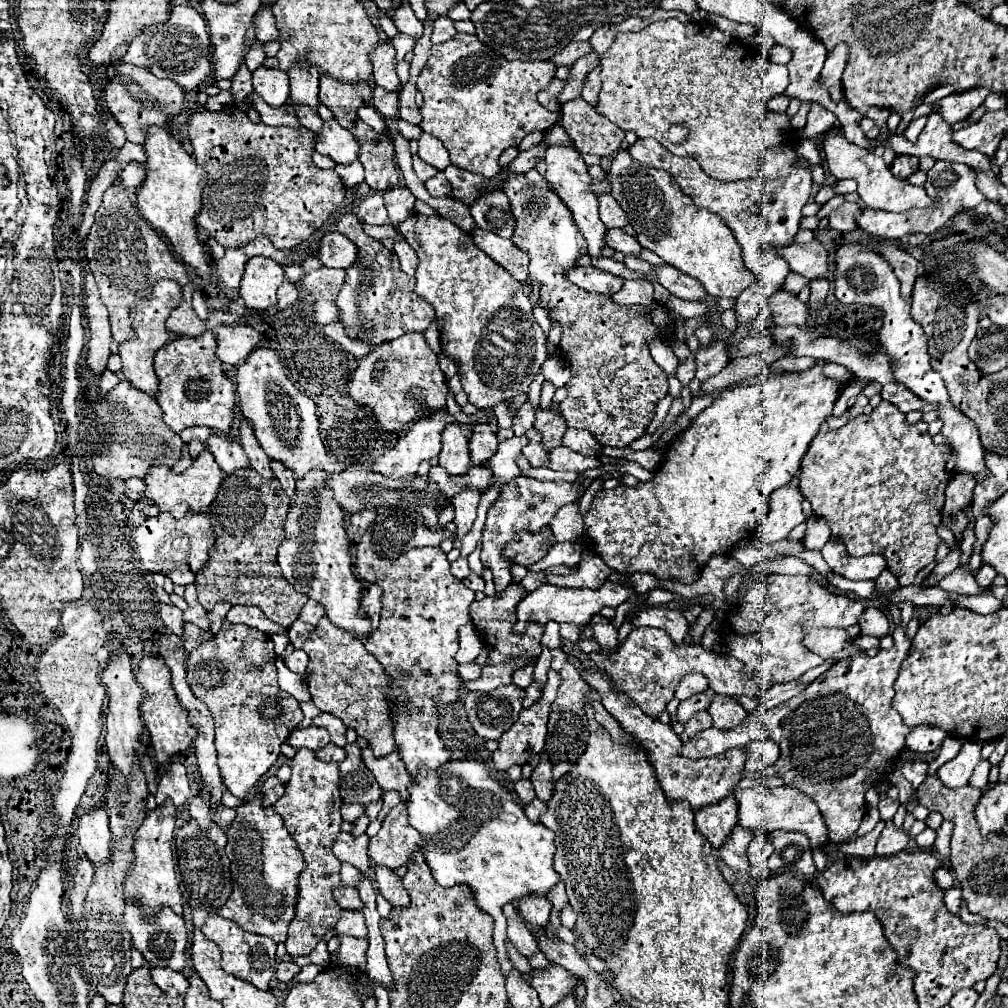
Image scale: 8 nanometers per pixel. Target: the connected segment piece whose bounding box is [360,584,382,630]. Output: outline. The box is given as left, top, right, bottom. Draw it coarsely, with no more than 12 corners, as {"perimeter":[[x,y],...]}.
{"perimeter":[[372,584],[362,598],[360,614],[368,614],[372,630],[378,626],[382,608],[380,586]]}

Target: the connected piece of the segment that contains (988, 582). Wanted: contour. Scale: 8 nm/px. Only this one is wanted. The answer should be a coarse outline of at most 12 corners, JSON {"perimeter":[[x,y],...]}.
{"perimeter":[[982,566],[976,574],[980,588],[992,586],[996,570],[992,566]]}

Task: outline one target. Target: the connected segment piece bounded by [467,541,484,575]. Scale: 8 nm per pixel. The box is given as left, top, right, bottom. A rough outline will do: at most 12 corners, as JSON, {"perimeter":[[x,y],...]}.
{"perimeter":[[482,542],[467,557],[471,571],[480,575],[484,566],[480,559]]}

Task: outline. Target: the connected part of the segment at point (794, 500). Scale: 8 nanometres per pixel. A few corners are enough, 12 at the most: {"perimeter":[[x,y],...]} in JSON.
{"perimeter":[[794,484],[772,494],[756,540],[774,544],[804,522],[804,496]]}

